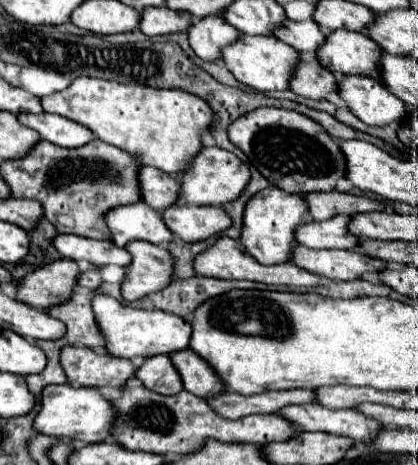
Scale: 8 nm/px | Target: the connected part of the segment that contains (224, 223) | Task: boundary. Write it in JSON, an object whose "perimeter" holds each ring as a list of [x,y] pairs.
{"perimeter":[[[173,204],[165,208],[161,214],[163,214],[167,228],[185,242],[205,240],[229,228],[231,224],[231,218],[219,206]]]}

